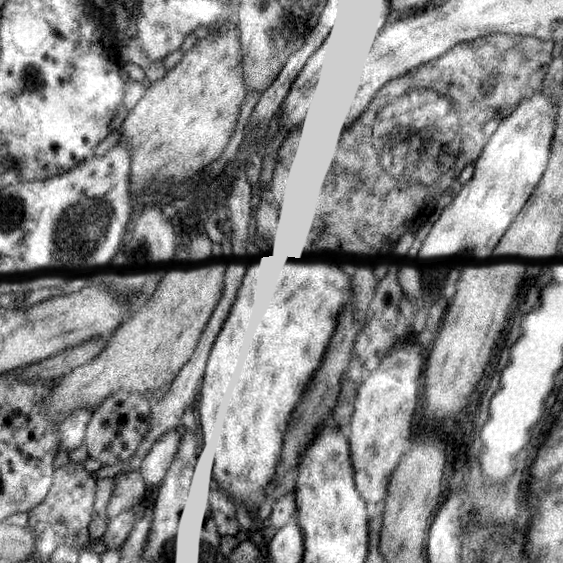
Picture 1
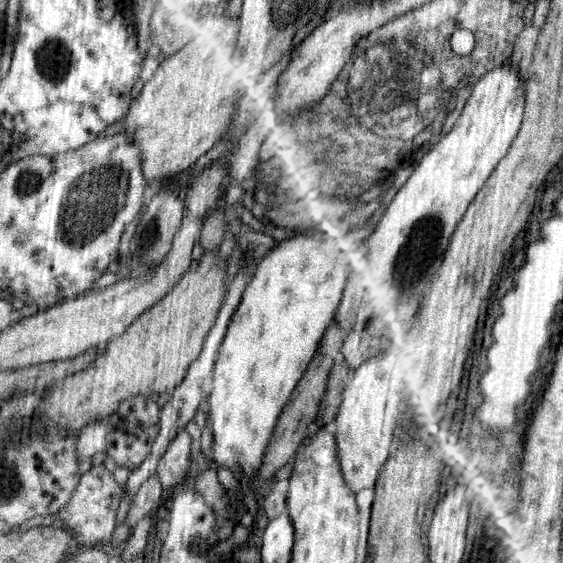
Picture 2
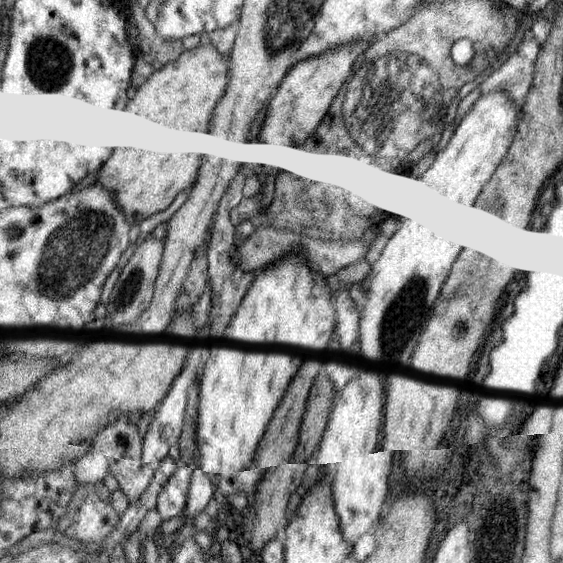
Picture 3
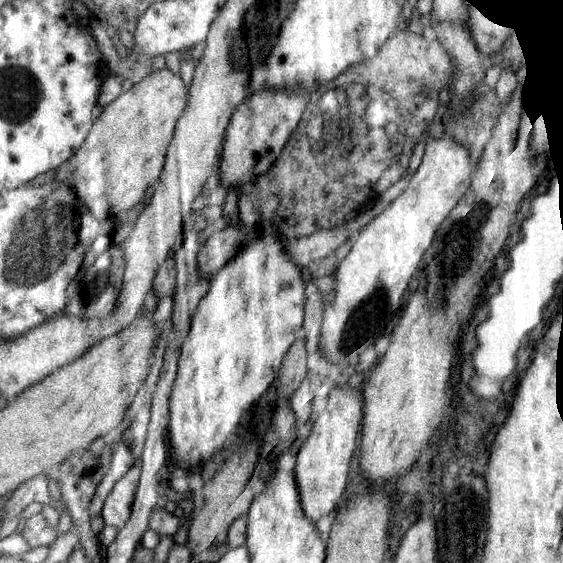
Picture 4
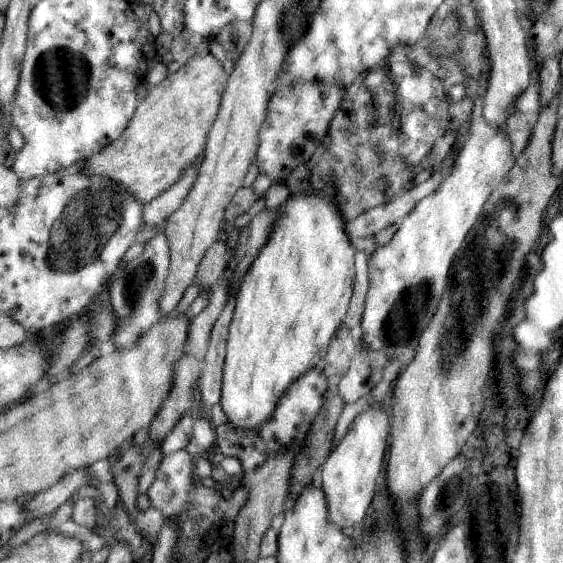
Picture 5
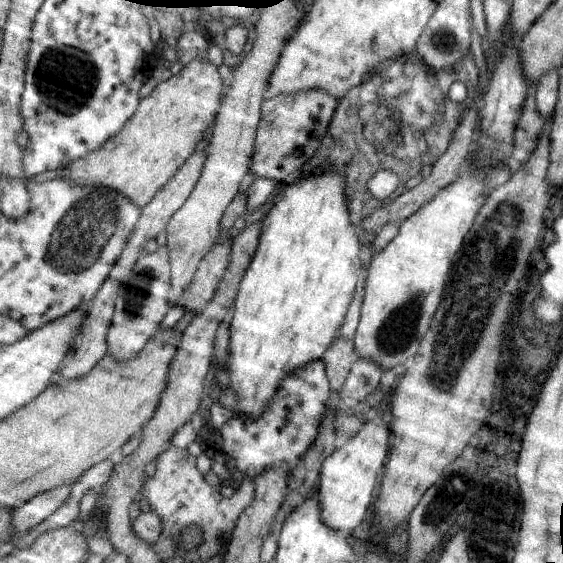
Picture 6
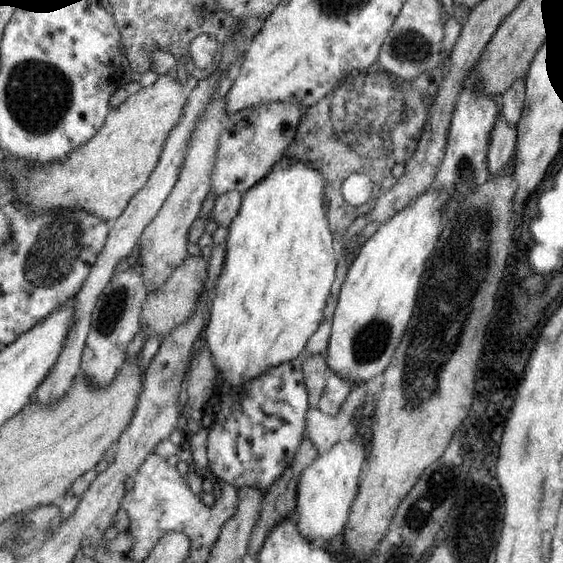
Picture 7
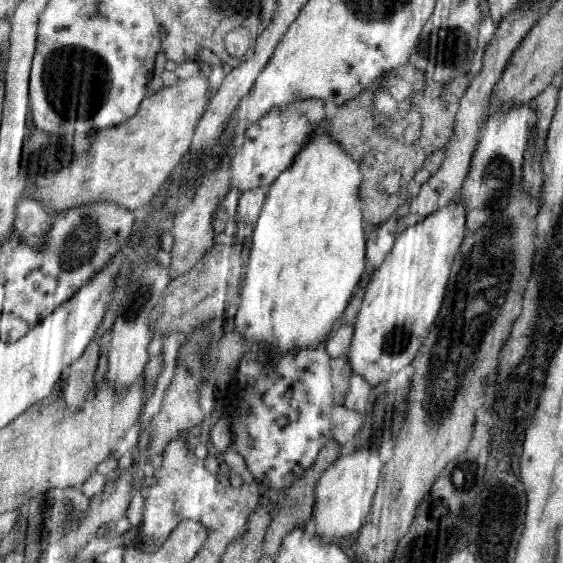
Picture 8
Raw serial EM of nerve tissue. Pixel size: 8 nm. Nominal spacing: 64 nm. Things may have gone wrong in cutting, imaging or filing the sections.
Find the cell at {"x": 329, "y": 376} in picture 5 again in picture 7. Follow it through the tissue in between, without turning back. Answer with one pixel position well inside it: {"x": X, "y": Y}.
{"x": 316, "y": 371}

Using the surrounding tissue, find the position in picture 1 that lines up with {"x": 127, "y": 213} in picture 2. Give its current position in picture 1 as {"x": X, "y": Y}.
{"x": 114, "y": 244}

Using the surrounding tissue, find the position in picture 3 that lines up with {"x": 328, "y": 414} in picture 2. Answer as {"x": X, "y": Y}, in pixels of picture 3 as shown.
{"x": 309, "y": 444}

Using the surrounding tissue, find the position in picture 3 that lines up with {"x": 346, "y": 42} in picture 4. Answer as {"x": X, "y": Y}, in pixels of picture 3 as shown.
{"x": 382, "y": 10}

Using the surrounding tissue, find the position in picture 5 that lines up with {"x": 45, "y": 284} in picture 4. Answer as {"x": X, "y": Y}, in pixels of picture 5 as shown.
{"x": 91, "y": 267}

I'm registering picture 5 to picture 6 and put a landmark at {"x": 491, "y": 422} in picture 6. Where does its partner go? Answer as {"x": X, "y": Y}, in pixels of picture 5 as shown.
{"x": 491, "y": 422}

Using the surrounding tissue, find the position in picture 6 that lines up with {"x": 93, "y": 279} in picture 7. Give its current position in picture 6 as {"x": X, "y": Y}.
{"x": 120, "y": 266}

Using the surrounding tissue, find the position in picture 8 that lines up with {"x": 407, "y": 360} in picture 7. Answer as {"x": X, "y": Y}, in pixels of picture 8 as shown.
{"x": 431, "y": 356}

